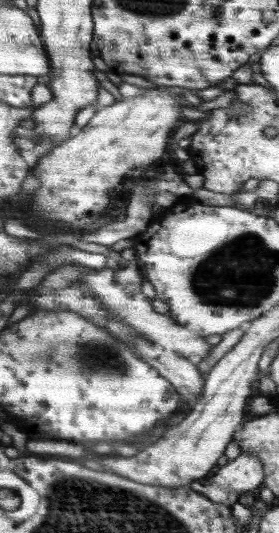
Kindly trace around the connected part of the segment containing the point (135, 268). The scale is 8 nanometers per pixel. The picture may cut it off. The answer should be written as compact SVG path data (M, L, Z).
M136 259L127 262L127 266L122 269L113 270L105 267L104 269L91 269L79 278L81 284L87 284L87 288L91 290L92 295L97 296L103 302L103 308L111 314L117 316L117 320L127 322L135 330L139 332L139 336L145 336L147 340L167 348L169 352L179 352L179 356L187 356L187 359L195 360L195 364L199 364L201 360L205 360L213 347L207 339L197 336L190 332L183 325L178 325L169 316L155 312L151 306L152 300L141 294L141 266Z

